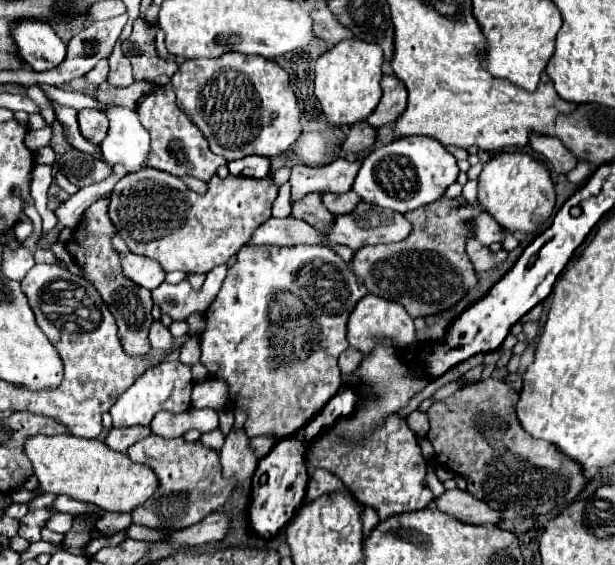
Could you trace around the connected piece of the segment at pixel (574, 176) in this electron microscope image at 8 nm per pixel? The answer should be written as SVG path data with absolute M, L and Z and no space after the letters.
M579 160L577 166L567 174L567 180L569 180L569 182L575 182L575 184L583 184L583 182L589 178L589 174L591 174L589 164L583 162L583 160Z

